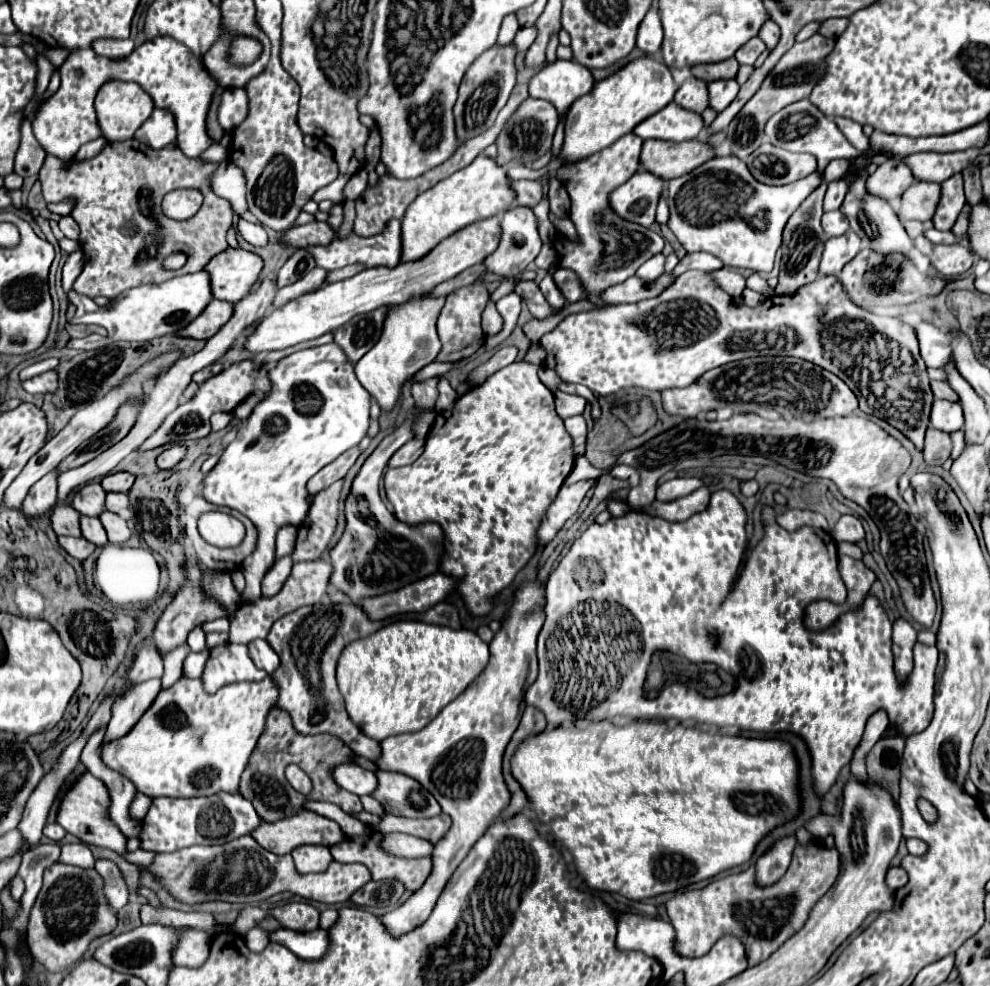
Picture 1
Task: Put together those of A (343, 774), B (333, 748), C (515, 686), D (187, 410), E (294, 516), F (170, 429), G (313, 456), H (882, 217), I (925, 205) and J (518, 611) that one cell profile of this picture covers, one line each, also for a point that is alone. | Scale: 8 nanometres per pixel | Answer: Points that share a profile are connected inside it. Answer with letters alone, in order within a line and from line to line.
A
B
C J
D F
E G
H
I

